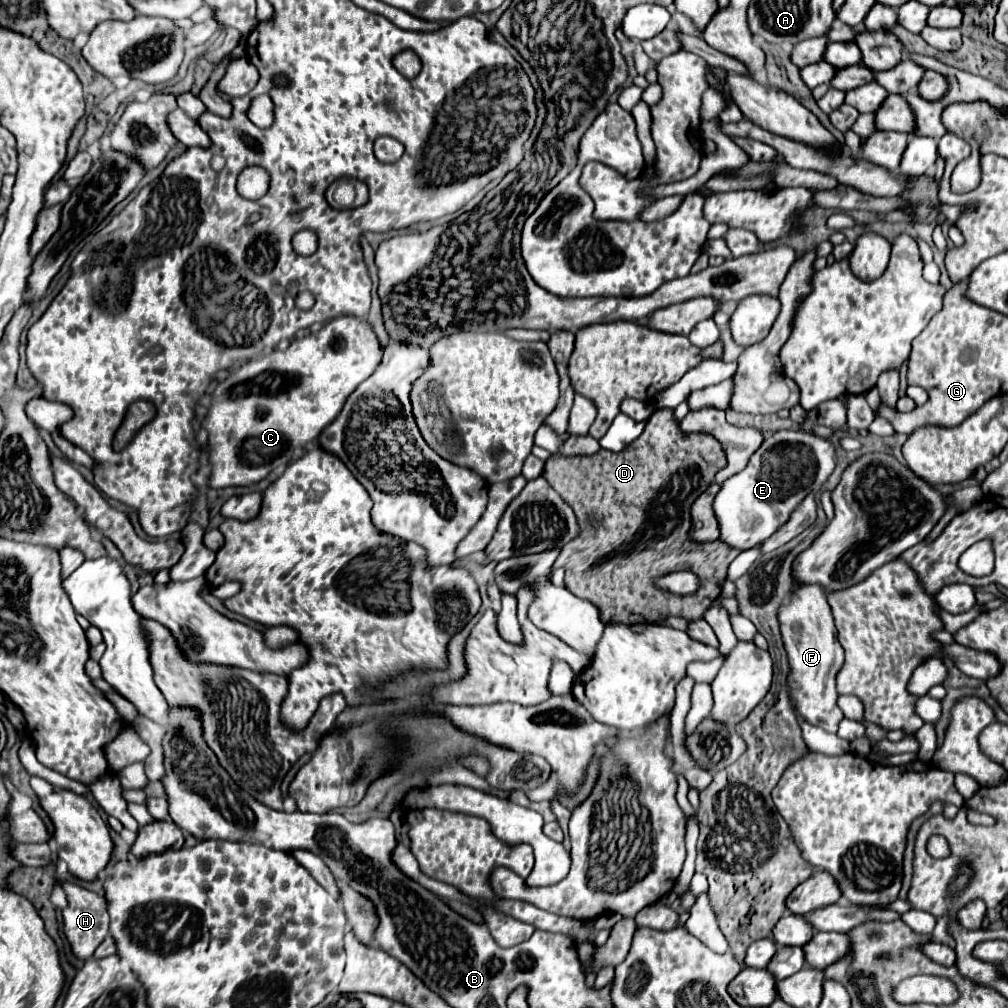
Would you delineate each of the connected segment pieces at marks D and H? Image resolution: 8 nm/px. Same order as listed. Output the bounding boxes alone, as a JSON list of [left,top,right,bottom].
[[544,409,740,625],[62,883,110,959]]

